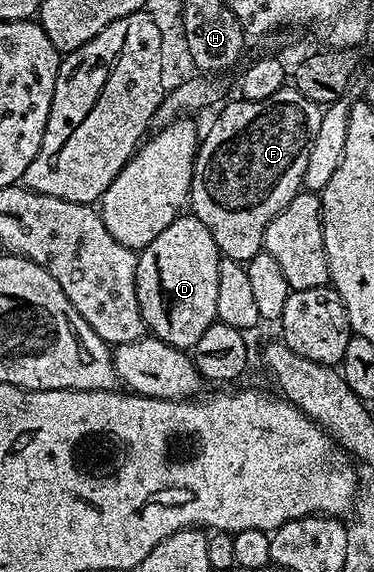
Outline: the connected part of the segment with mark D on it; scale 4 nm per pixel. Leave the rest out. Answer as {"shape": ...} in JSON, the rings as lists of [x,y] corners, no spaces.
{"shape":[[[193,213],[180,214],[169,225],[169,229],[161,229],[149,245],[138,252],[139,260],[135,266],[135,284],[137,285],[137,301],[141,305],[143,326],[154,338],[165,341],[174,347],[194,349],[197,341],[201,341],[201,333],[216,322],[217,313],[217,269],[220,254],[217,241],[213,241],[213,233],[201,225],[201,221]]]}

